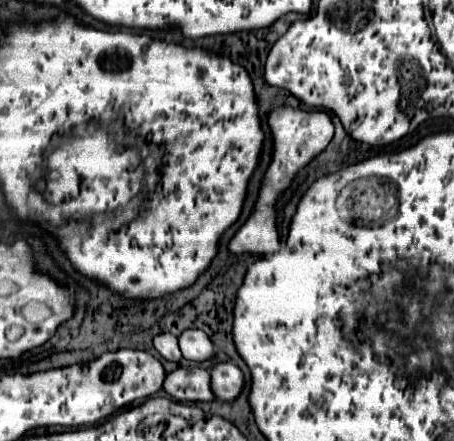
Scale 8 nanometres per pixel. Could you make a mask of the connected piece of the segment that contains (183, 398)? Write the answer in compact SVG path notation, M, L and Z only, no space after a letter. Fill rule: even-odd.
M201 366L177 368L165 376L163 390L179 402L209 402L213 392L209 386L209 372Z

